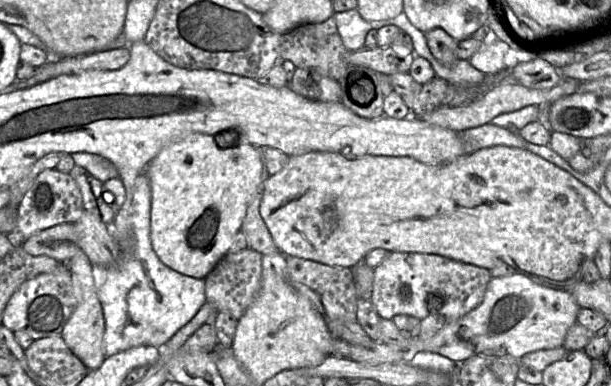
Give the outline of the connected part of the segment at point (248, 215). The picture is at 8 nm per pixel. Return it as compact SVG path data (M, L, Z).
M262 187L257 195L251 200L246 209L241 230L246 236L248 248L263 255L270 255L279 252L271 235L260 216L259 208L261 201Z

